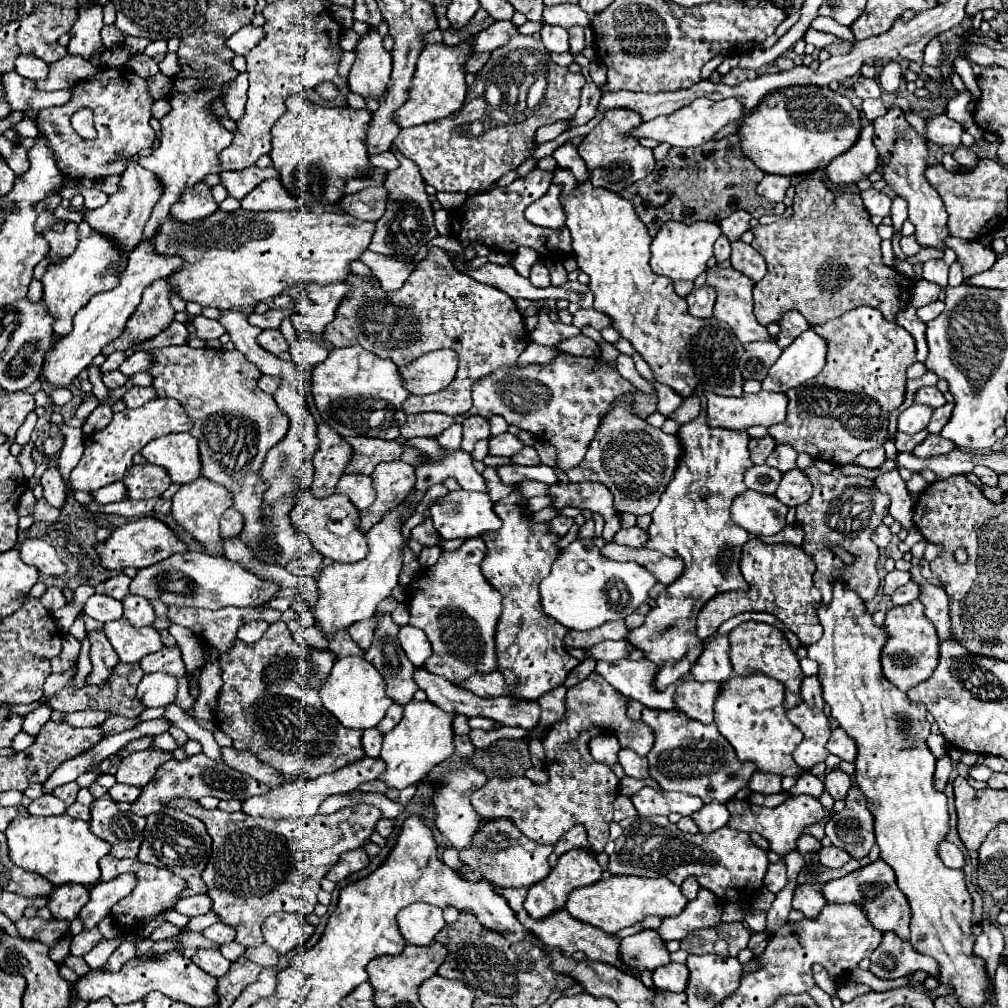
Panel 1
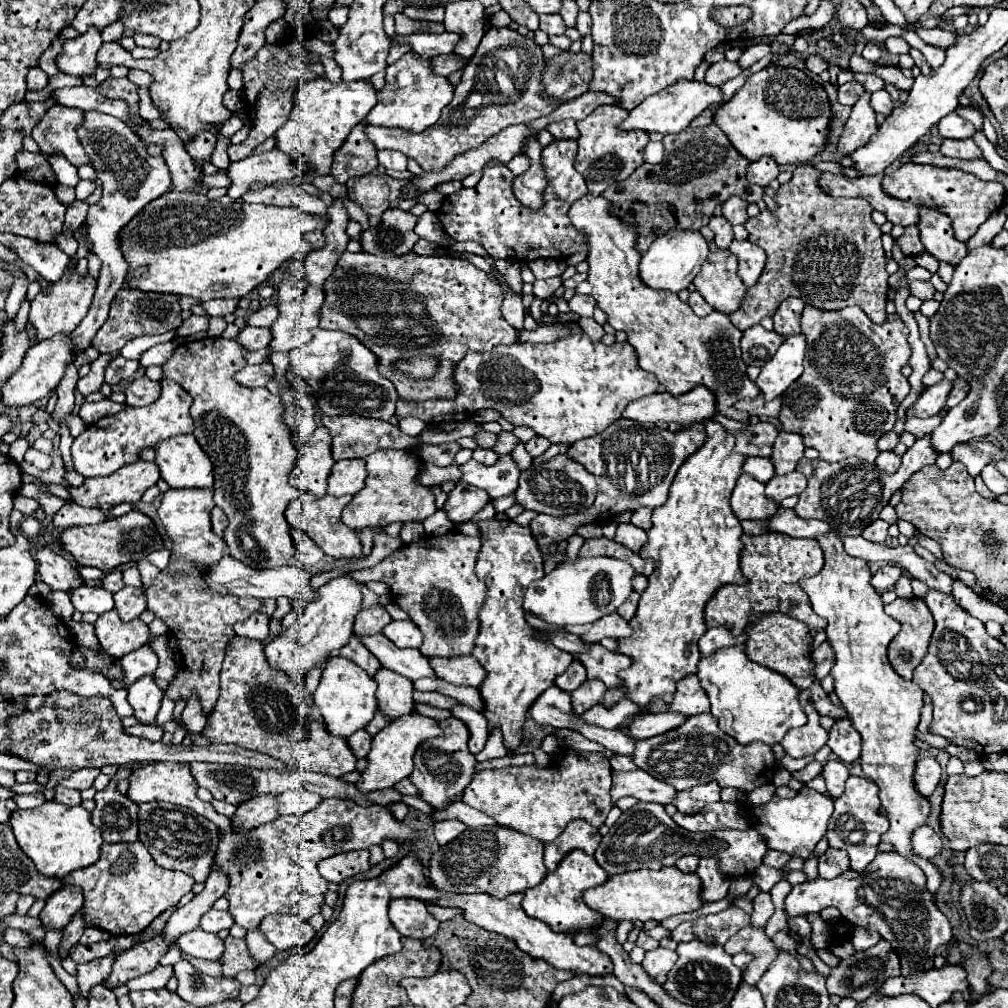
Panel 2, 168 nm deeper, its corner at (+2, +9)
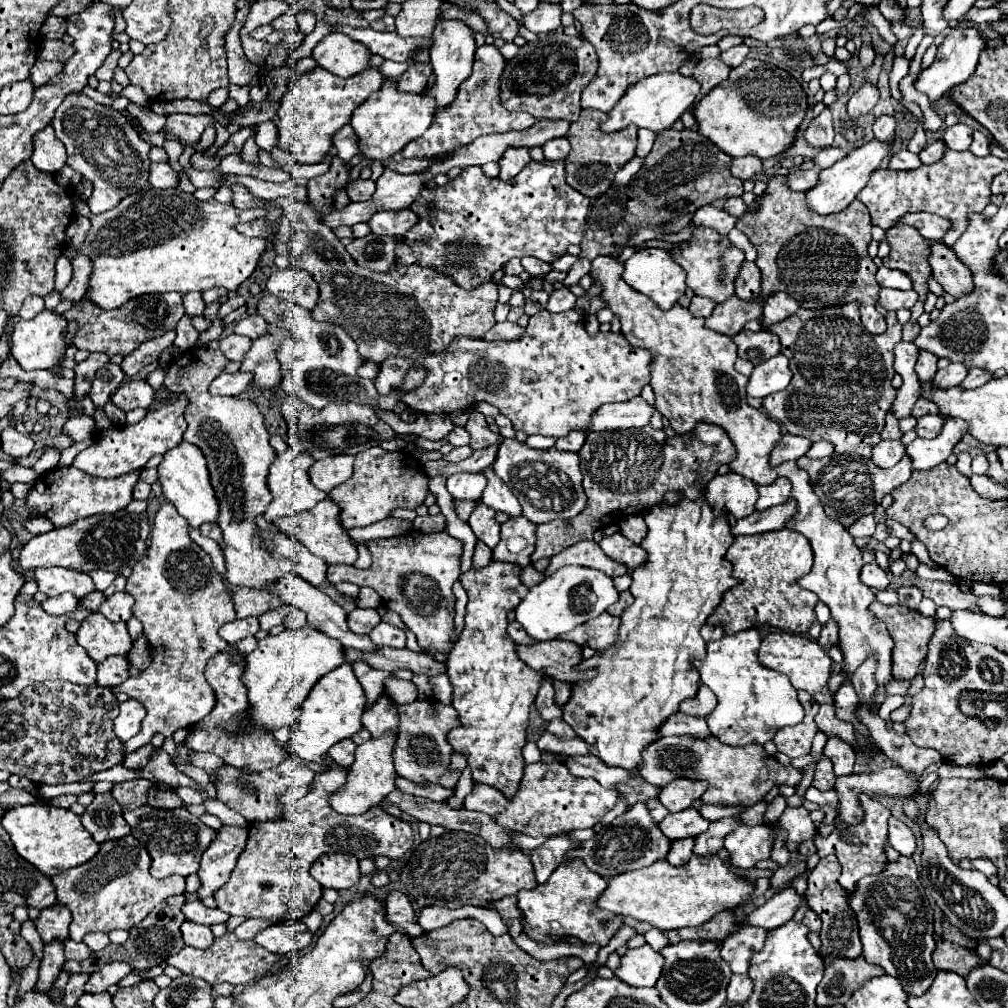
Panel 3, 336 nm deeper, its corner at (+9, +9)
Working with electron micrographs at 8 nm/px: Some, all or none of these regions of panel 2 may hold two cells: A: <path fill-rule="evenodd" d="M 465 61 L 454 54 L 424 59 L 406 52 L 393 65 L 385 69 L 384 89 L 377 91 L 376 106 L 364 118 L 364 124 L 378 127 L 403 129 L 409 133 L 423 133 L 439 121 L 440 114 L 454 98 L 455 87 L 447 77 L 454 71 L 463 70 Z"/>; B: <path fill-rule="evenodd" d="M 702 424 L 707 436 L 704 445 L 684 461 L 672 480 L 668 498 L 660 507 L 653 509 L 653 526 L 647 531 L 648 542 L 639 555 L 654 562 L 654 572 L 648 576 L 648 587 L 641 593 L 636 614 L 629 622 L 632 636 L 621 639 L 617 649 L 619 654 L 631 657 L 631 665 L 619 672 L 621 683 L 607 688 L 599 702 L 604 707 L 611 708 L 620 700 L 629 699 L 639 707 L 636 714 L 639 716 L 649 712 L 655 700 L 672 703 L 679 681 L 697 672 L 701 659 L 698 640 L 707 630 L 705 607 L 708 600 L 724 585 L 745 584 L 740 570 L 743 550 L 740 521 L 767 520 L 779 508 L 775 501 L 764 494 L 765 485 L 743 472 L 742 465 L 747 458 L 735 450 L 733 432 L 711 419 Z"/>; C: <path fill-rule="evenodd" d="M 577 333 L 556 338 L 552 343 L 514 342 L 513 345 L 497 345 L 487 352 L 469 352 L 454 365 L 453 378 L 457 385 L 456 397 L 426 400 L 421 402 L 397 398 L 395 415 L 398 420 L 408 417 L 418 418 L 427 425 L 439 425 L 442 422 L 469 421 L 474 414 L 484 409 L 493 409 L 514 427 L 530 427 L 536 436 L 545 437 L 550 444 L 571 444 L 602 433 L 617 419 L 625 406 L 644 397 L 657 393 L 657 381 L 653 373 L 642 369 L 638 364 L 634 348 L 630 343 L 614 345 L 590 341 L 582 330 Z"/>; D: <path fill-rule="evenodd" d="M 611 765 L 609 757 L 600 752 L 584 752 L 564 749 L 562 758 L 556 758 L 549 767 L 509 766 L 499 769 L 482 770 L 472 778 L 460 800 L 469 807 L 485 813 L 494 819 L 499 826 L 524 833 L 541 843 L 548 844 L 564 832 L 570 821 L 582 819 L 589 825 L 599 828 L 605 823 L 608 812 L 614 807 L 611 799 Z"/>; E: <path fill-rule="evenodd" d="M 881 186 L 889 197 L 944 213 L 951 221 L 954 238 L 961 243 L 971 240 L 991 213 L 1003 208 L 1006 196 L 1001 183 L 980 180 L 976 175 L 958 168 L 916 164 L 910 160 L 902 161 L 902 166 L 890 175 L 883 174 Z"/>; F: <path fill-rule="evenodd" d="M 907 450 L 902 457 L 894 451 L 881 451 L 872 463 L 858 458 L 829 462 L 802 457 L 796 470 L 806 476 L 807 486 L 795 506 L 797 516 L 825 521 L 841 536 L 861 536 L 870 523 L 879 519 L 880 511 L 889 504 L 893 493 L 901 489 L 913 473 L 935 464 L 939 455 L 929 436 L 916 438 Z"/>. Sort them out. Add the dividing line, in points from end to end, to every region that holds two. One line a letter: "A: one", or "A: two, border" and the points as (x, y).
A: two, border (429, 60), (431, 69), (446, 77)
B: two, border (742, 471), (735, 481), (729, 498), (731, 510), (739, 521)
C: one
D: one
E: one
F: two, border (901, 457), (900, 464), (893, 473), (881, 470), (875, 464), (875, 461)

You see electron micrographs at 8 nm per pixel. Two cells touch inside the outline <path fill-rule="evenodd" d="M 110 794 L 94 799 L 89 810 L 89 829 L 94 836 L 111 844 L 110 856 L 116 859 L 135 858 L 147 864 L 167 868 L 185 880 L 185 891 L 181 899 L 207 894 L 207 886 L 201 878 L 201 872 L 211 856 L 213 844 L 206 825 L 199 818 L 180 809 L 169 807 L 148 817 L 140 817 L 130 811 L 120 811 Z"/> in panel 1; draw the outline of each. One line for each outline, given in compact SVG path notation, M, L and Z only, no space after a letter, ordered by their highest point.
M108 793L94 799L89 807L90 832L111 844L109 855L113 858L135 858L143 841L146 817L120 811L116 803Z
M172 807L150 814L146 817L146 821L137 858L147 864L167 868L172 874L177 874L184 879L186 888L180 895L181 899L197 896L197 894L207 894L207 886L202 881L201 872L205 870L211 856L213 841L204 822L187 812Z

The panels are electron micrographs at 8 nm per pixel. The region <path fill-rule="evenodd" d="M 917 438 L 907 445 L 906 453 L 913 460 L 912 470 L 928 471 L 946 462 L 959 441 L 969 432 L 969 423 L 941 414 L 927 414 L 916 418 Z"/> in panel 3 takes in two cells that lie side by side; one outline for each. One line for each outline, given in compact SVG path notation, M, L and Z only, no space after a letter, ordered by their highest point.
M927 414L916 418L915 433L919 438L931 439L939 434L943 426L941 414Z
M943 416L943 426L939 434L931 439L917 438L907 445L906 453L913 460L912 470L928 471L946 462L947 457L959 441L969 432L969 423L954 417Z

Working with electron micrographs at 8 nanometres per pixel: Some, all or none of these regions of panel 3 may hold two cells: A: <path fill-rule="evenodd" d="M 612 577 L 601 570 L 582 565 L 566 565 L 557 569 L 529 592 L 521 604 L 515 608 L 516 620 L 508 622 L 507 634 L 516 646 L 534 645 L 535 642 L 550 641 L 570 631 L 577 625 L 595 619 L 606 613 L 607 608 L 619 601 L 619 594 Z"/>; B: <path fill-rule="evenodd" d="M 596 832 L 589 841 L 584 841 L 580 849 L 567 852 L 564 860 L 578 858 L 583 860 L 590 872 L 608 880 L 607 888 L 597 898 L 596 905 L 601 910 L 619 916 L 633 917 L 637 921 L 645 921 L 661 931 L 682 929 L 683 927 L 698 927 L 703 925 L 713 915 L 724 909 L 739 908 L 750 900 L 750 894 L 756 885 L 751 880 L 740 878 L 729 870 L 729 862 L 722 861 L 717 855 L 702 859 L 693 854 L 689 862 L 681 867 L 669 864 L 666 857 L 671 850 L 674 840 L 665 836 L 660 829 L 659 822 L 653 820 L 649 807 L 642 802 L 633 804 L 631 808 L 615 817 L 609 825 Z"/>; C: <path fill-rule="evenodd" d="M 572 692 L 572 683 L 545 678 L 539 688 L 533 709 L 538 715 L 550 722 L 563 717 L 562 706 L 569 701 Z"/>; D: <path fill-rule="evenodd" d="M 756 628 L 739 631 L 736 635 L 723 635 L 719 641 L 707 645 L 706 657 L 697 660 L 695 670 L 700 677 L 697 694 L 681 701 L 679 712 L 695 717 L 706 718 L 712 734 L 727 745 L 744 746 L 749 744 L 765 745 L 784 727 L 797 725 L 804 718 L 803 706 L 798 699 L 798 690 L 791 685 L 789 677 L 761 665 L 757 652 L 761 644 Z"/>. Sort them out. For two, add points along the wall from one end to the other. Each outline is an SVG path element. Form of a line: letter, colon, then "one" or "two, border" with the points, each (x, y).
A: two, border (516, 619), (525, 631), (536, 641)
B: two, border (665, 860), (659, 859), (640, 869), (626, 870), (607, 879)
C: two, border (552, 680), (554, 699), (558, 704), (562, 705)
D: two, border (700, 684), (703, 683), (712, 692), (716, 701), (706, 717)

